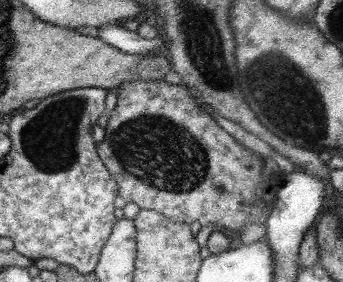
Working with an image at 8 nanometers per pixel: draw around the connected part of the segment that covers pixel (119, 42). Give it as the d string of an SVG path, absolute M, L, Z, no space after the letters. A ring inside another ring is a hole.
M121 23L98 27L98 38L129 54L166 53L165 42L160 35L154 39L144 39L137 31L125 29Z

